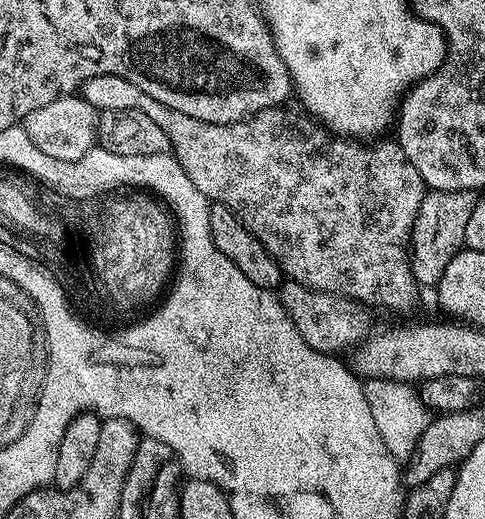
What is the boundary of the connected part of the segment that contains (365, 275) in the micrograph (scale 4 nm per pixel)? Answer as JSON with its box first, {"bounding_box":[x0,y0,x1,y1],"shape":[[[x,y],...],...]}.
{"bounding_box":[82,74,426,312],"shape":[[[98,74],[98,78],[90,78],[82,85],[82,95],[86,102],[90,102],[90,106],[96,108],[97,113],[119,112],[122,106],[127,106],[137,108],[139,112],[146,114],[146,118],[158,122],[158,126],[162,126],[162,130],[166,133],[166,138],[170,138],[171,155],[175,156],[182,170],[186,170],[190,182],[198,186],[198,190],[209,202],[225,204],[246,225],[250,234],[254,234],[254,238],[258,238],[258,242],[266,246],[268,253],[280,263],[280,271],[287,279],[297,280],[299,284],[307,288],[330,292],[333,296],[346,296],[350,300],[358,300],[361,304],[371,306],[373,309],[393,308],[394,311],[400,312],[415,302],[418,285],[412,277],[410,265],[410,237],[426,185],[424,179],[418,174],[418,170],[414,170],[410,158],[406,158],[402,146],[395,139],[389,138],[389,140],[380,140],[377,144],[368,144],[372,142],[337,134],[303,111],[284,112],[288,110],[283,107],[264,110],[256,116],[251,116],[249,120],[239,120],[236,124],[202,122],[198,118],[190,118],[190,114],[182,114],[182,110],[170,110],[170,106],[162,106],[162,102],[150,98],[146,90],[138,90],[134,82],[126,82],[126,78],[118,78],[118,74]]]}

